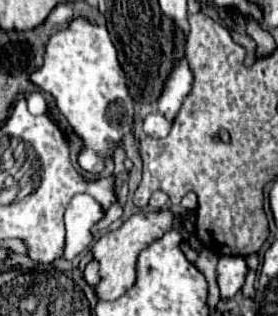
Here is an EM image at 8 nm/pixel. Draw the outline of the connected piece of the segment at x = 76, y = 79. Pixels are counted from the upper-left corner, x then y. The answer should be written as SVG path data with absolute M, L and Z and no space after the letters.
M78 17L66 29L56 31L46 43L44 65L32 73L30 79L56 99L58 109L82 137L86 149L78 157L80 167L88 173L100 173L104 169L104 157L116 149L116 143L126 133L130 133L134 115L132 97L128 95L116 47L110 41L106 26L94 25Z

